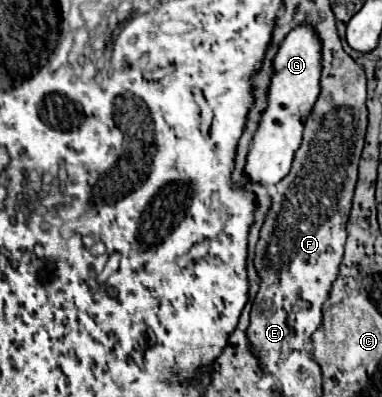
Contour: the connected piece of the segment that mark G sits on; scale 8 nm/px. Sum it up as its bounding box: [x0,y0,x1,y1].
[243,26,319,186]

